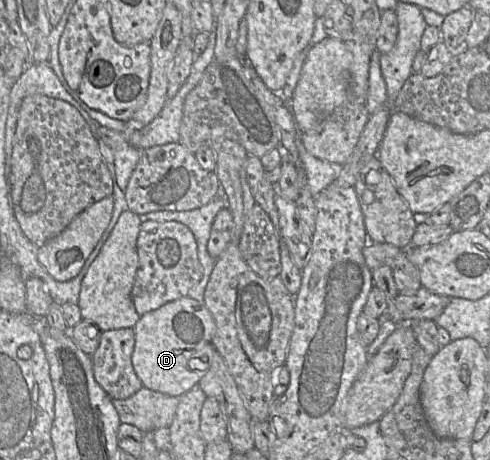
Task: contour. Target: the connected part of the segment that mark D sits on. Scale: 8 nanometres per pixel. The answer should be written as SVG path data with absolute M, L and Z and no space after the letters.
M188 296L170 301L160 308L140 316L133 327L135 346L132 354L132 365L141 380L143 387L164 393L169 396L180 397L194 388L206 373L209 366L204 363L202 355L209 353L210 358L215 348L212 344L215 323L211 313L199 302Z

